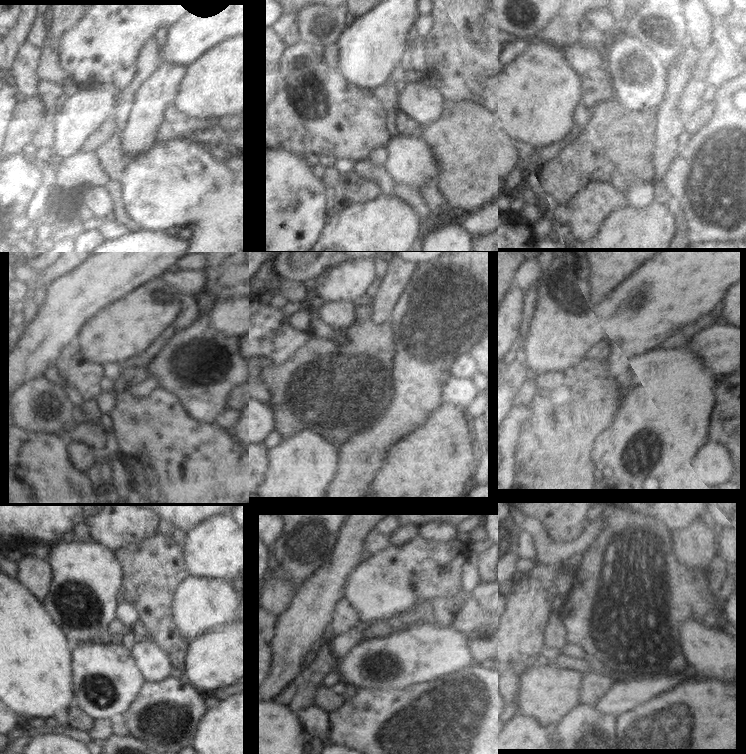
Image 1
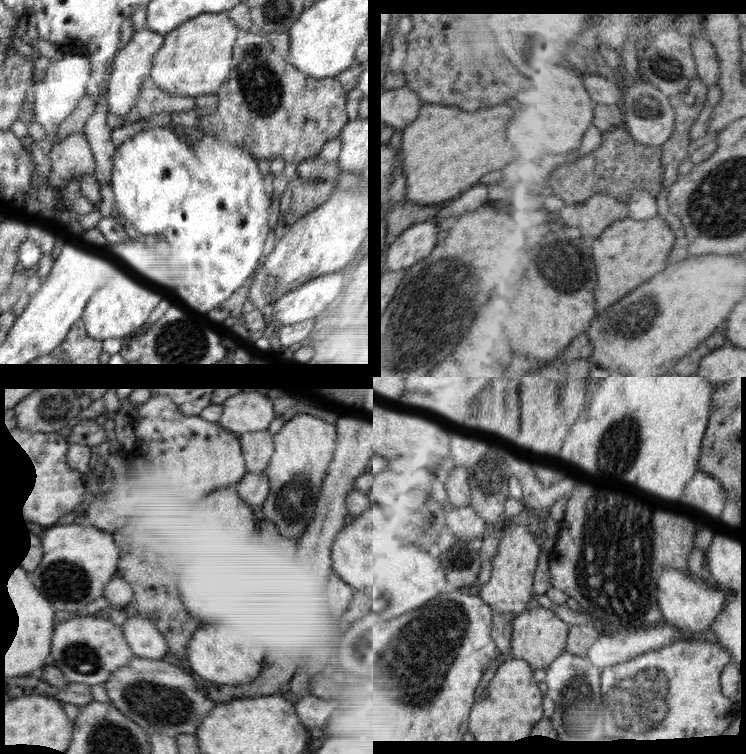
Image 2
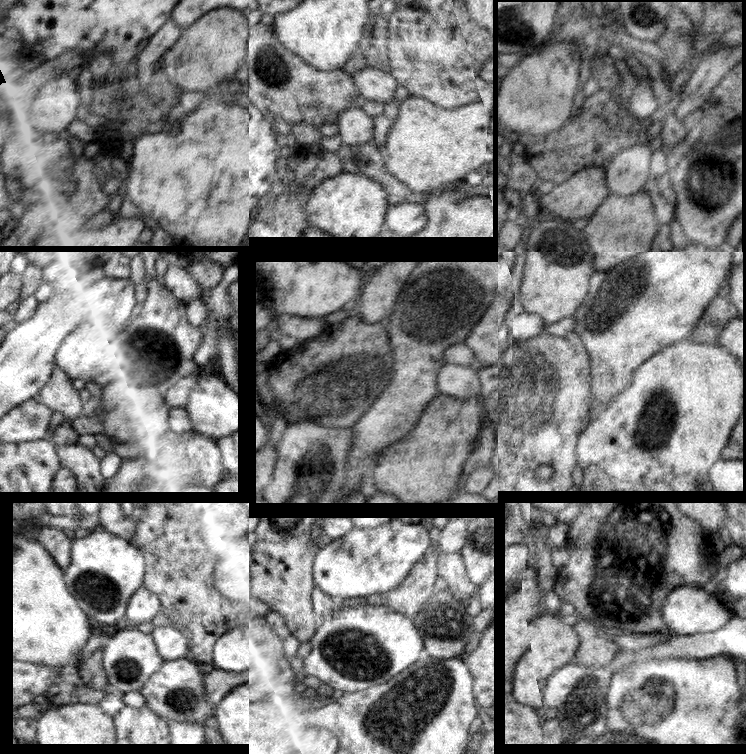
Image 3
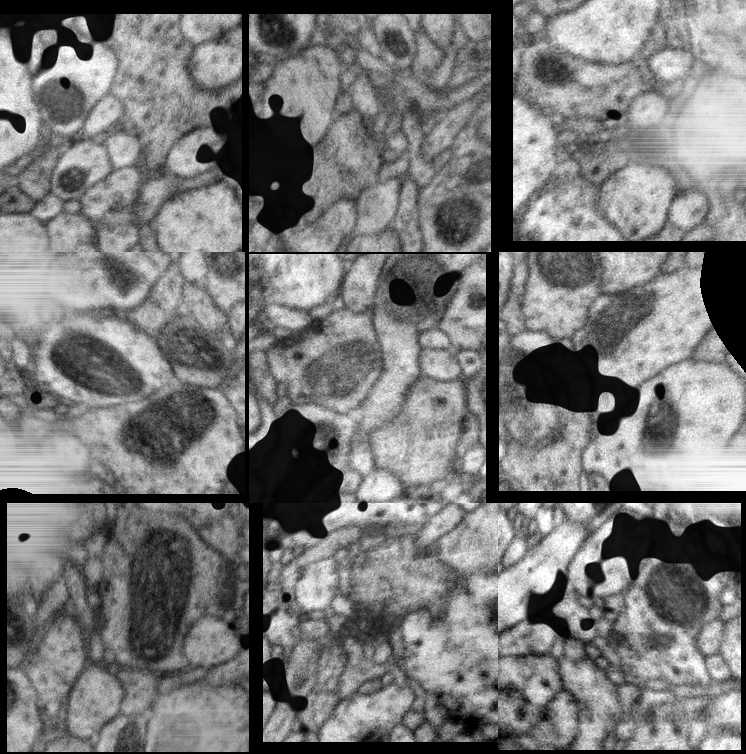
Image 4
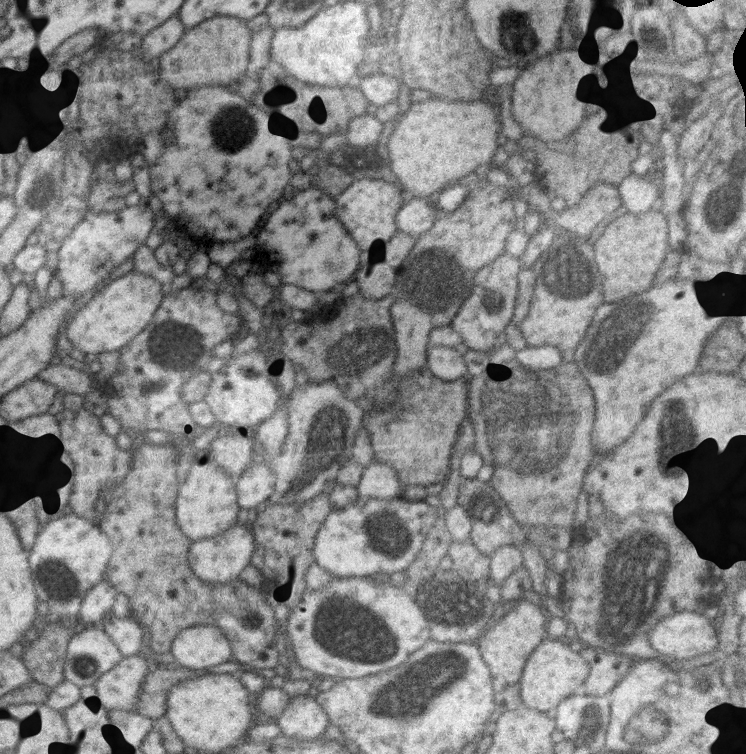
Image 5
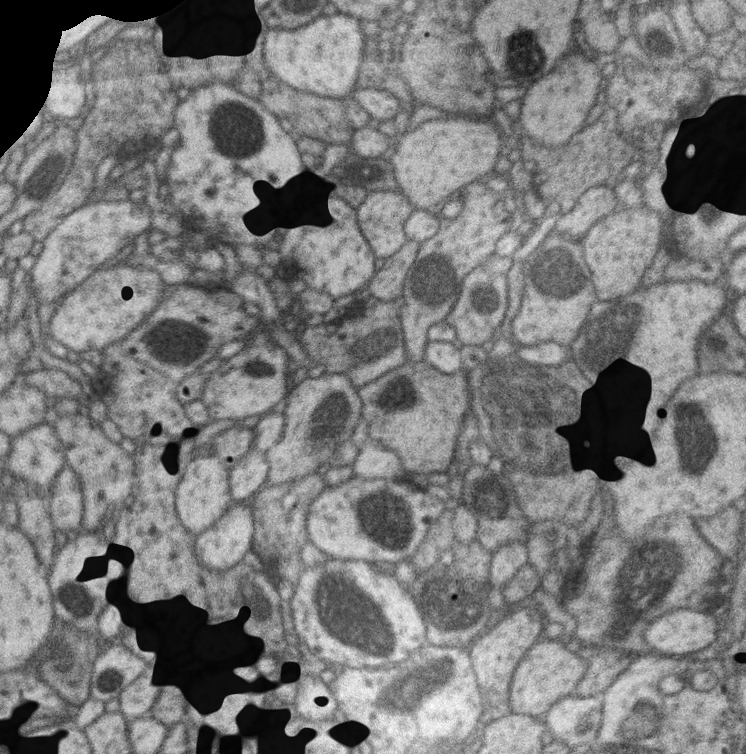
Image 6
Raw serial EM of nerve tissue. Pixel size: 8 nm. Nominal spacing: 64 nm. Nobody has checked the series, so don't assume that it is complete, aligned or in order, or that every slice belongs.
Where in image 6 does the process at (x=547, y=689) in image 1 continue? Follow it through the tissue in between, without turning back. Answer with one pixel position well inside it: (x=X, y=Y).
(x=546, y=675)

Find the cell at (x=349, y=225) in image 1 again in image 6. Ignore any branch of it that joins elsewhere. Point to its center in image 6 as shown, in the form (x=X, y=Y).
(x=383, y=219)

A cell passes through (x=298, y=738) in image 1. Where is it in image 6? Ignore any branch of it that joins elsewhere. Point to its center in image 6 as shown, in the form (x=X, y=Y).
(x=231, y=702)

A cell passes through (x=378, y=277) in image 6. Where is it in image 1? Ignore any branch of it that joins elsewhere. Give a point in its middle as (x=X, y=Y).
(x=399, y=273)

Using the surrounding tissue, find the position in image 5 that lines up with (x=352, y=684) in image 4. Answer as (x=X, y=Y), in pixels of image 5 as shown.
(x=94, y=205)

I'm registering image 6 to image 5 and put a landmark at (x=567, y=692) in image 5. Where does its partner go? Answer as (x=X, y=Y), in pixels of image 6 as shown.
(x=558, y=695)

